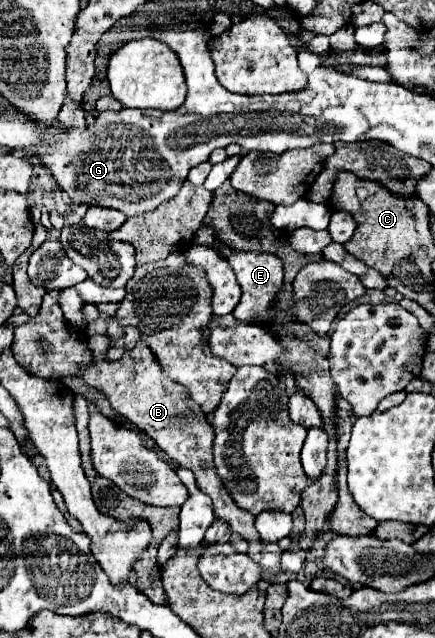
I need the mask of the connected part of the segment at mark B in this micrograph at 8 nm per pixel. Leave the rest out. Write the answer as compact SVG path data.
M102 303L97 305L97 308L101 310L102 317L89 324L85 330L87 347L93 356L91 366L87 366L85 374L83 374L85 384L101 390L107 396L107 400L111 402L111 406L121 416L125 416L137 428L141 428L147 436L151 436L157 442L157 446L169 458L173 458L179 466L193 470L199 490L205 492L213 500L215 516L219 520L223 520L225 524L229 524L231 534L237 534L243 540L251 540L247 554L253 562L257 562L263 568L265 580L271 580L275 584L291 580L293 576L285 574L279 566L281 548L277 544L261 544L259 540L253 540L253 538L259 538L257 528L255 528L255 516L235 504L235 500L229 496L227 488L223 486L221 478L217 476L215 464L213 464L215 432L213 432L213 426L207 422L205 414L199 410L199 406L195 406L195 402L191 402L191 398L187 398L187 390L183 390L183 386L179 386L177 382L171 382L171 378L163 378L163 372L159 370L159 362L155 362L155 356L151 354L151 350L147 350L147 346L143 346L143 342L138 342L141 333L137 327L126 326L123 328L125 348L130 350L126 350L123 356L115 362L108 360L105 355L108 348L105 319L106 316L115 314L119 303Z

